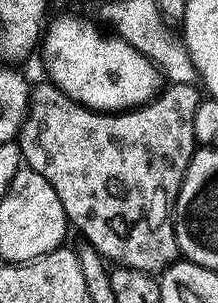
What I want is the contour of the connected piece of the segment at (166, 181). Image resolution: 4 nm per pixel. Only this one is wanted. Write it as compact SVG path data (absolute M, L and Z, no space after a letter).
M50 81L32 91L26 122L20 132L25 166L31 167L60 197L69 226L83 235L85 242L114 265L137 271L158 273L179 258L172 212L178 191L196 150L193 122L200 102L199 88L193 83L167 86L153 101L141 107L107 113L85 107L70 99Z

